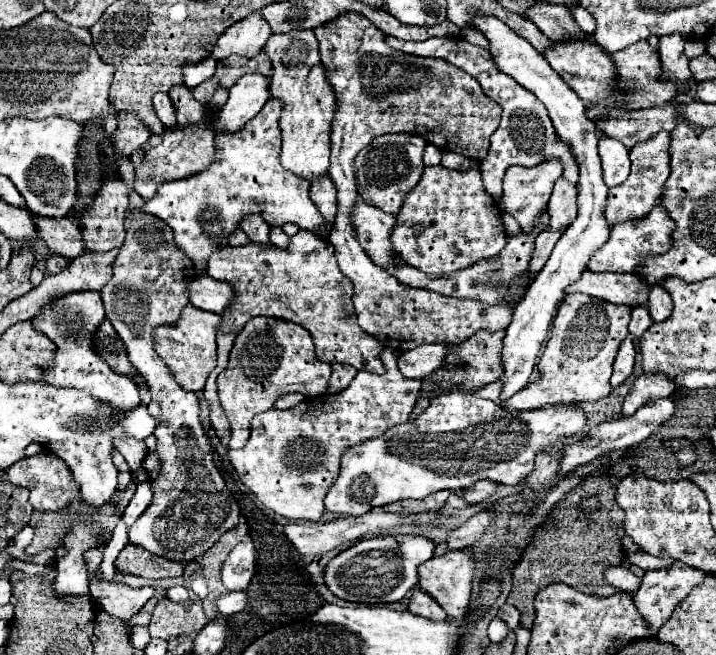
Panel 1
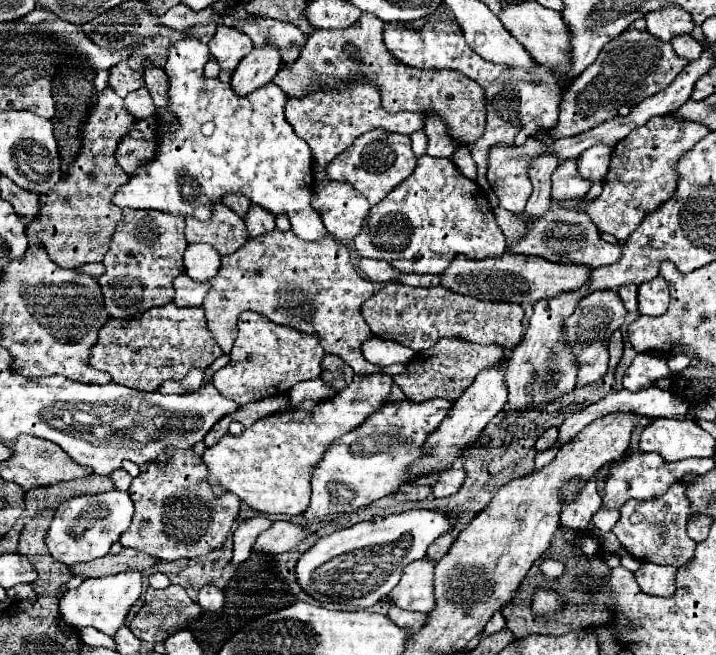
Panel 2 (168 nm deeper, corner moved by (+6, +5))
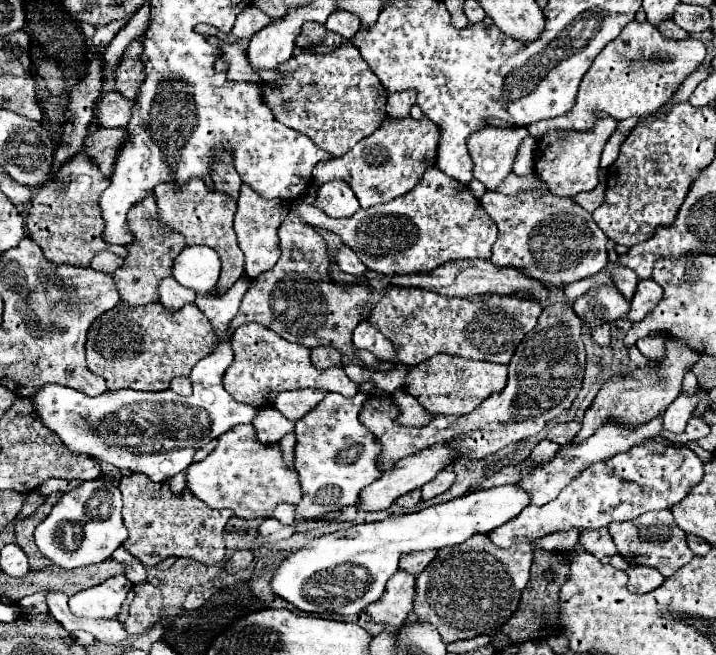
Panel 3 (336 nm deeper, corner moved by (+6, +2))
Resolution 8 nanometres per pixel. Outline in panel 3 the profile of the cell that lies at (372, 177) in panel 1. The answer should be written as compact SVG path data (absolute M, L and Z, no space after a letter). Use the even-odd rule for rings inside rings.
M411 115L401 119L387 117L375 133L361 139L343 157L317 165L313 169L313 179L317 185L323 185L325 181L333 179L347 181L355 197L359 199L361 207L387 203L409 193L421 181L423 173L435 165L437 143L439 127L429 117L421 119L413 119Z

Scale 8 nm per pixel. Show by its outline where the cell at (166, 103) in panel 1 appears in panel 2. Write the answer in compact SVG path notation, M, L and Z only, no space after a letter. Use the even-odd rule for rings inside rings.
M141 88L141 90L135 90L133 94L127 94L127 96L125 96L125 106L127 106L127 108L131 110L131 114L133 114L135 118L139 118L139 120L153 116L155 110L157 110L157 106L153 104L147 88Z

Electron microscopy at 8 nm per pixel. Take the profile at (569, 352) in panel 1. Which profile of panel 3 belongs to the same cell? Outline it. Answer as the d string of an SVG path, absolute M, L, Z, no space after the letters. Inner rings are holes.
M599 285L589 289L583 297L573 301L573 311L587 325L599 325L599 321L625 319L629 313L629 301L619 293L615 285Z

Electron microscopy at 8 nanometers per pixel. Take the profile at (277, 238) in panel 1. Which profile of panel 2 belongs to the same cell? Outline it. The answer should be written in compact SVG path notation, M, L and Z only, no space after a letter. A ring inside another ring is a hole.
M251 206L249 214L245 216L245 226L249 230L249 236L261 236L275 230L275 216L267 210L261 210L261 206Z

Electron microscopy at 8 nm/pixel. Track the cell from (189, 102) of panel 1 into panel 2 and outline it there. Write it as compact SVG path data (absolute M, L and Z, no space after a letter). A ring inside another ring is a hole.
M151 66L149 70L145 70L145 84L153 102L159 108L167 108L169 106L169 78L163 72L163 68Z

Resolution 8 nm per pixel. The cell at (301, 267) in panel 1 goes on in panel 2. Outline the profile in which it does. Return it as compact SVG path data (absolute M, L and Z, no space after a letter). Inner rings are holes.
M273 230L273 234L263 234L257 238L251 238L235 254L221 256L221 268L211 278L211 290L205 296L203 308L207 312L207 328L225 354L229 354L229 350L235 342L239 314L243 310L255 310L277 324L291 326L291 328L307 332L307 334L317 334L319 342L327 354L335 354L335 356L343 358L355 370L355 374L371 376L371 374L383 372L381 366L367 362L361 352L361 346L371 338L371 330L369 330L369 326L365 326L365 320L361 318L359 308L361 308L361 302L365 302L371 294L373 294L371 280L357 274L357 270L351 266L347 246L343 246L333 236L325 236L321 240L307 242L307 240L297 238L291 230L289 232Z

